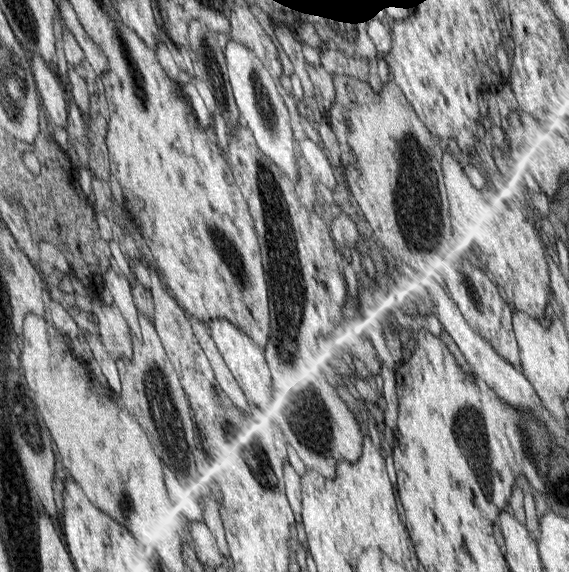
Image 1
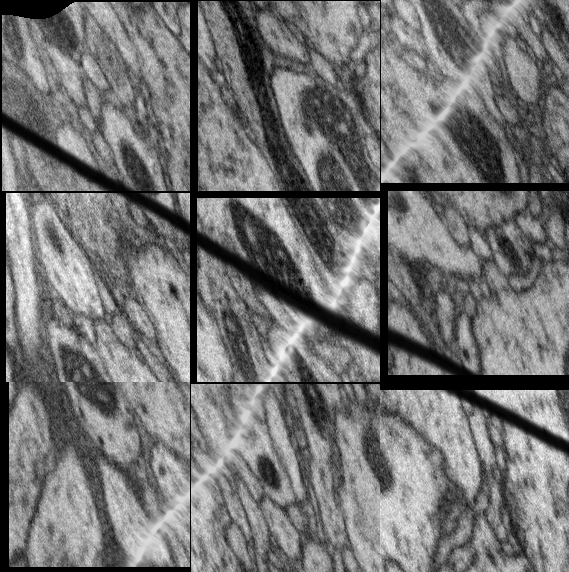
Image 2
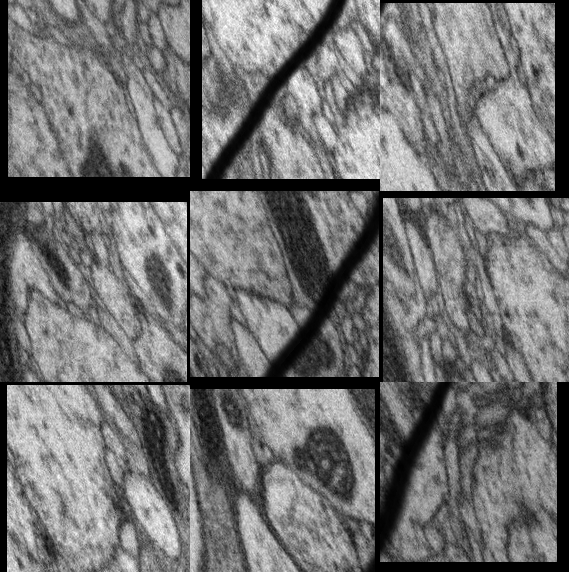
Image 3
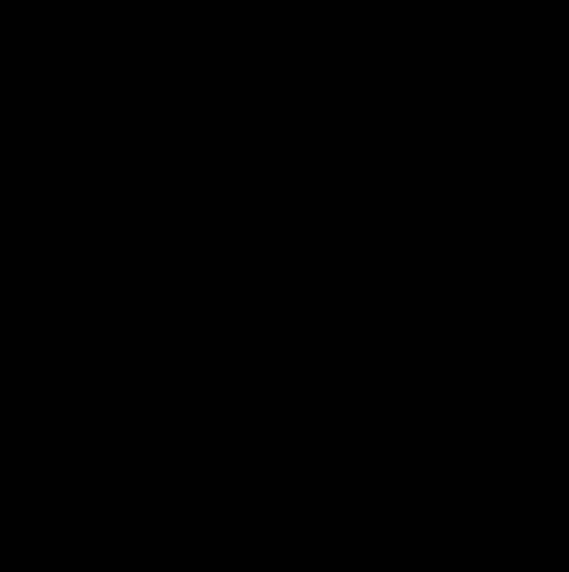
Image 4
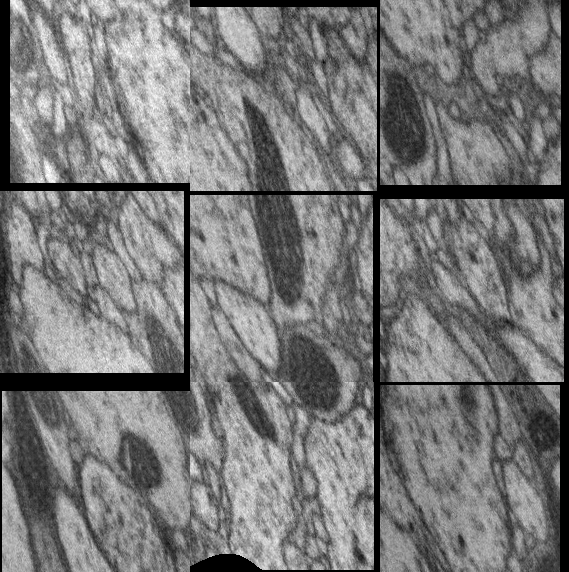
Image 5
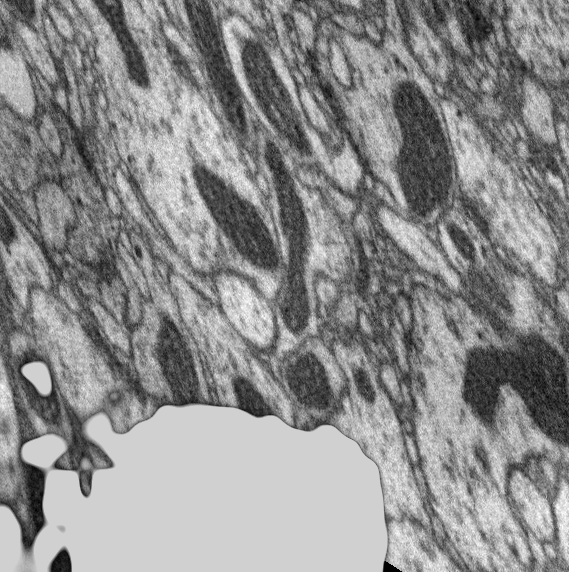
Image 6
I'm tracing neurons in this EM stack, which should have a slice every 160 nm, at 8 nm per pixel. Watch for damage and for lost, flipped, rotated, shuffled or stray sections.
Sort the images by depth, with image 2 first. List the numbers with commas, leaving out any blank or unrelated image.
2, 6, 1, 5, 3

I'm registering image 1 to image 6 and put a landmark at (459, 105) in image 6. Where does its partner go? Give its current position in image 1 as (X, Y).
(469, 165)

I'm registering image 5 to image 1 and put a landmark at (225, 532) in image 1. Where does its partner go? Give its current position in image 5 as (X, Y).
(234, 493)

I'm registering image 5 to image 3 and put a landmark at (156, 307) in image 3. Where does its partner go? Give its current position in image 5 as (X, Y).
(139, 274)

